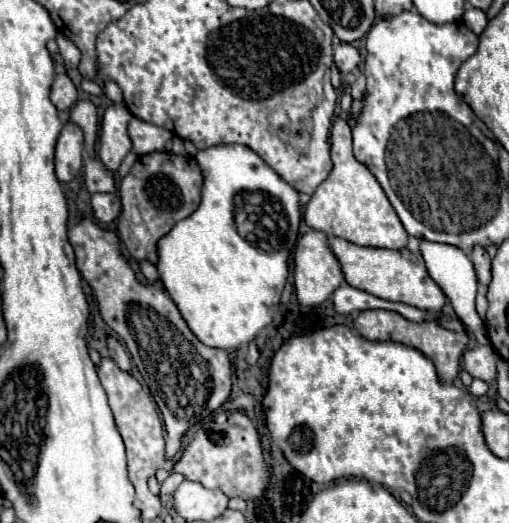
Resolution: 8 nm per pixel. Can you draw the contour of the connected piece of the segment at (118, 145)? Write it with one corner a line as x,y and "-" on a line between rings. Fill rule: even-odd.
113,103
103,113
101,139
99,139
99,159
109,171
117,171
123,157
131,151
131,141
127,135
127,123
131,113
123,103

